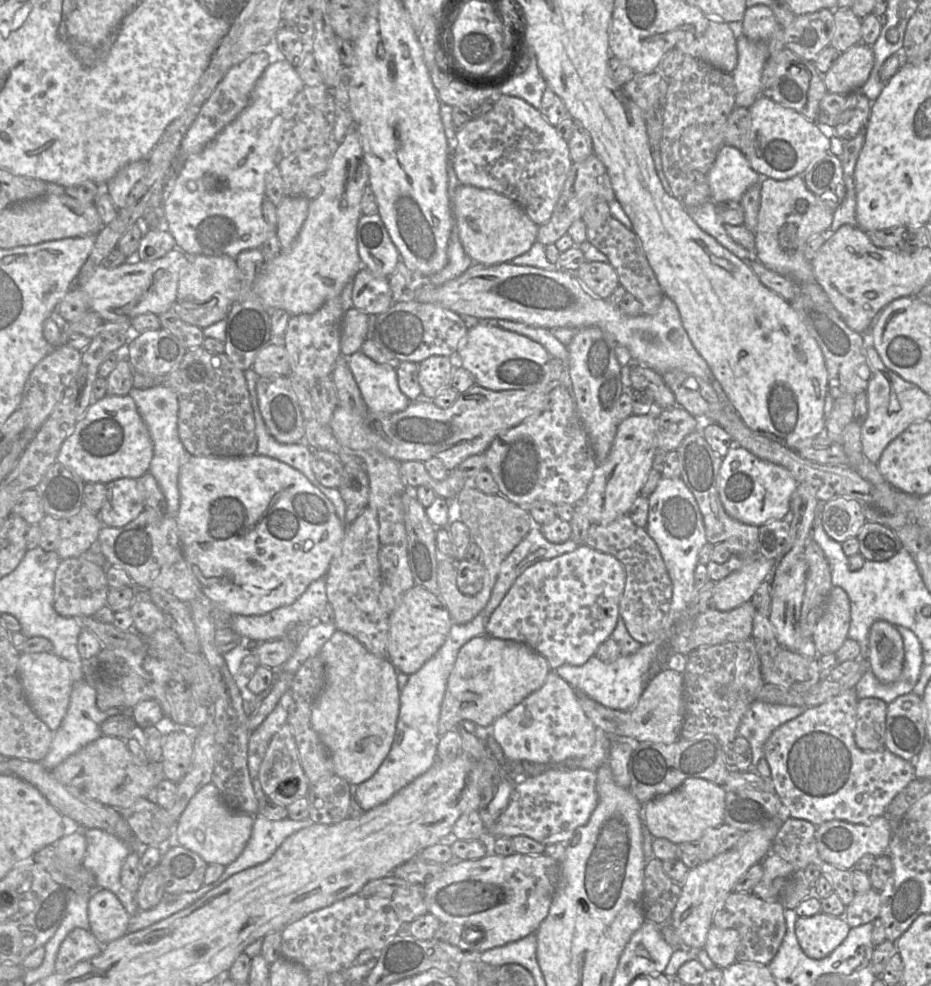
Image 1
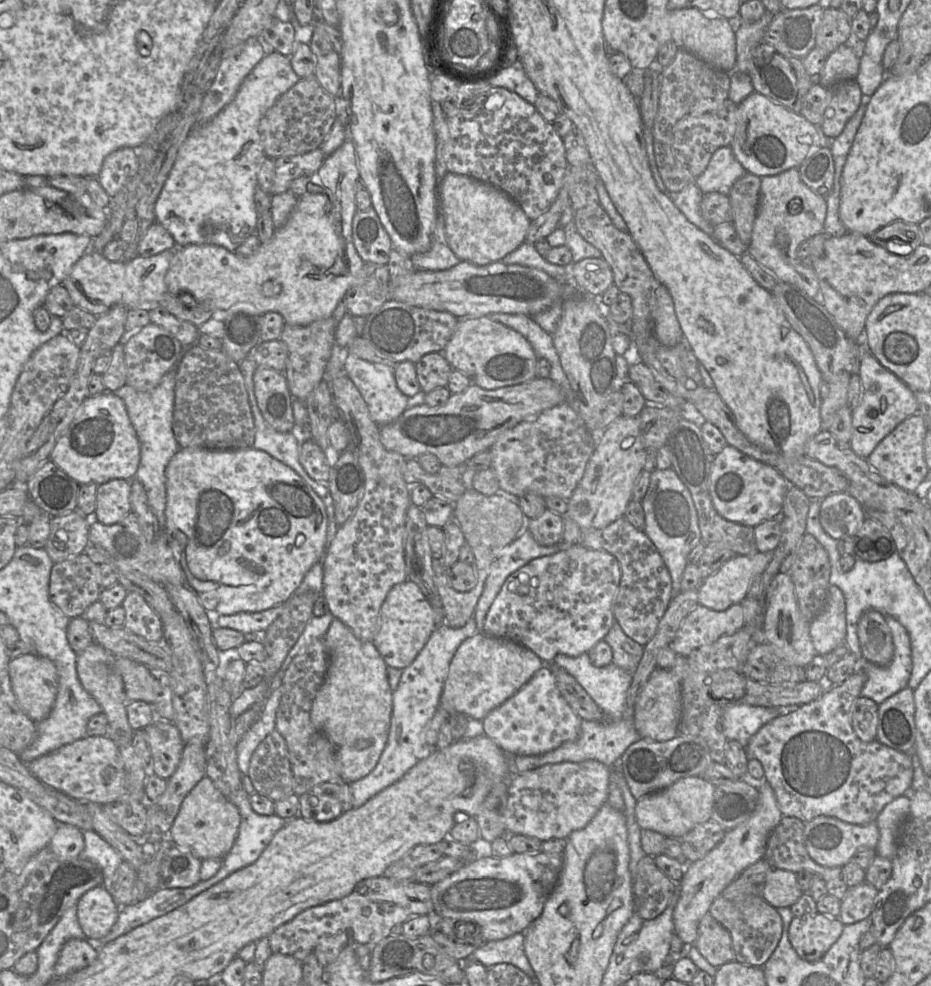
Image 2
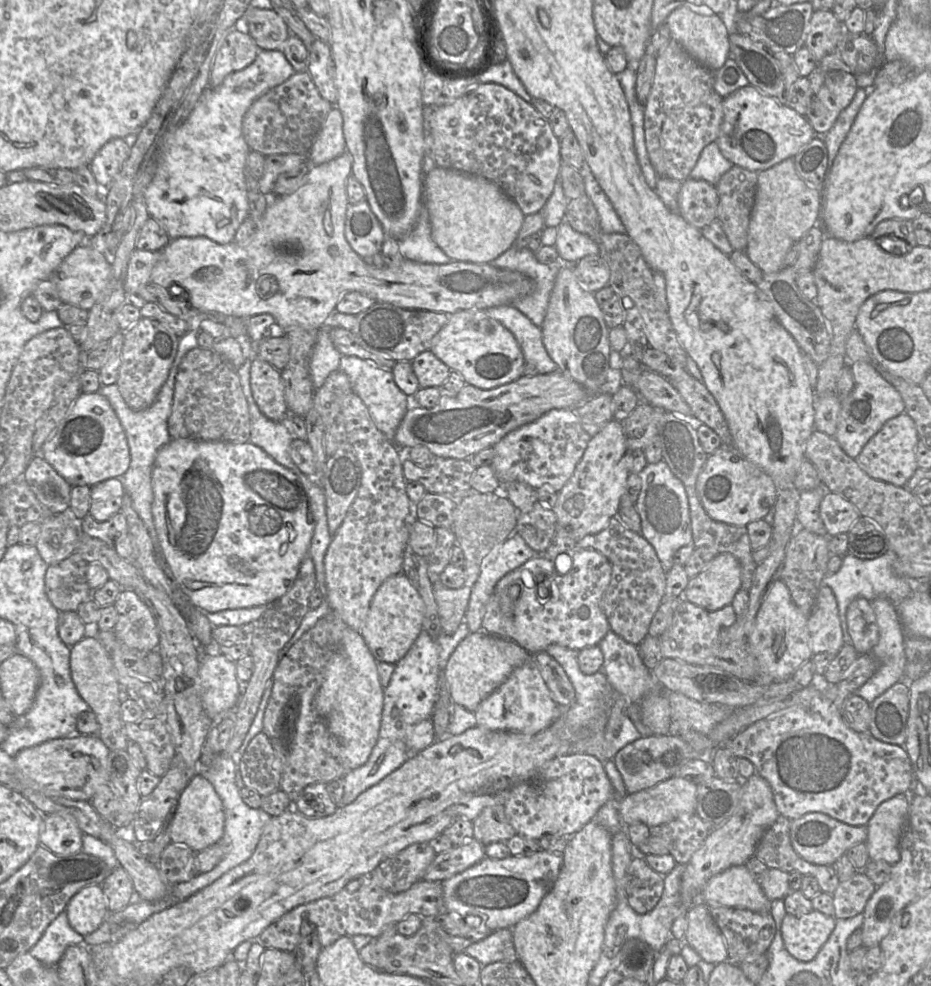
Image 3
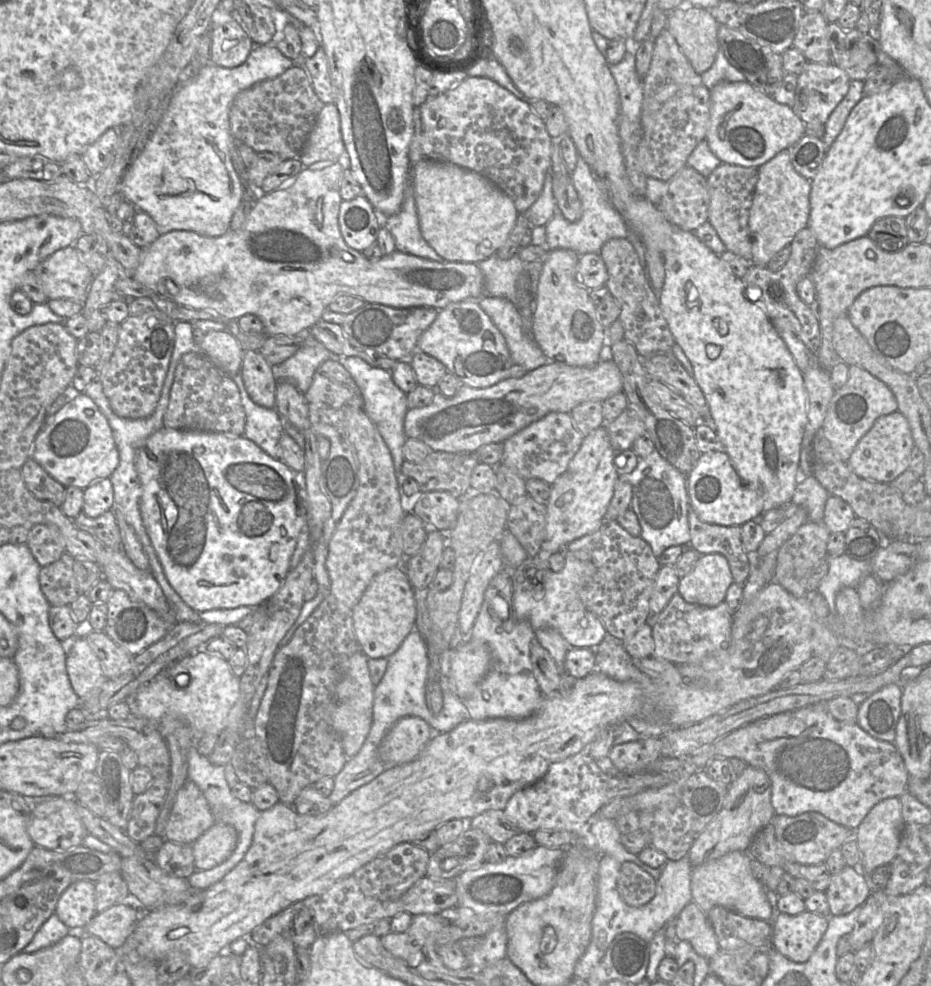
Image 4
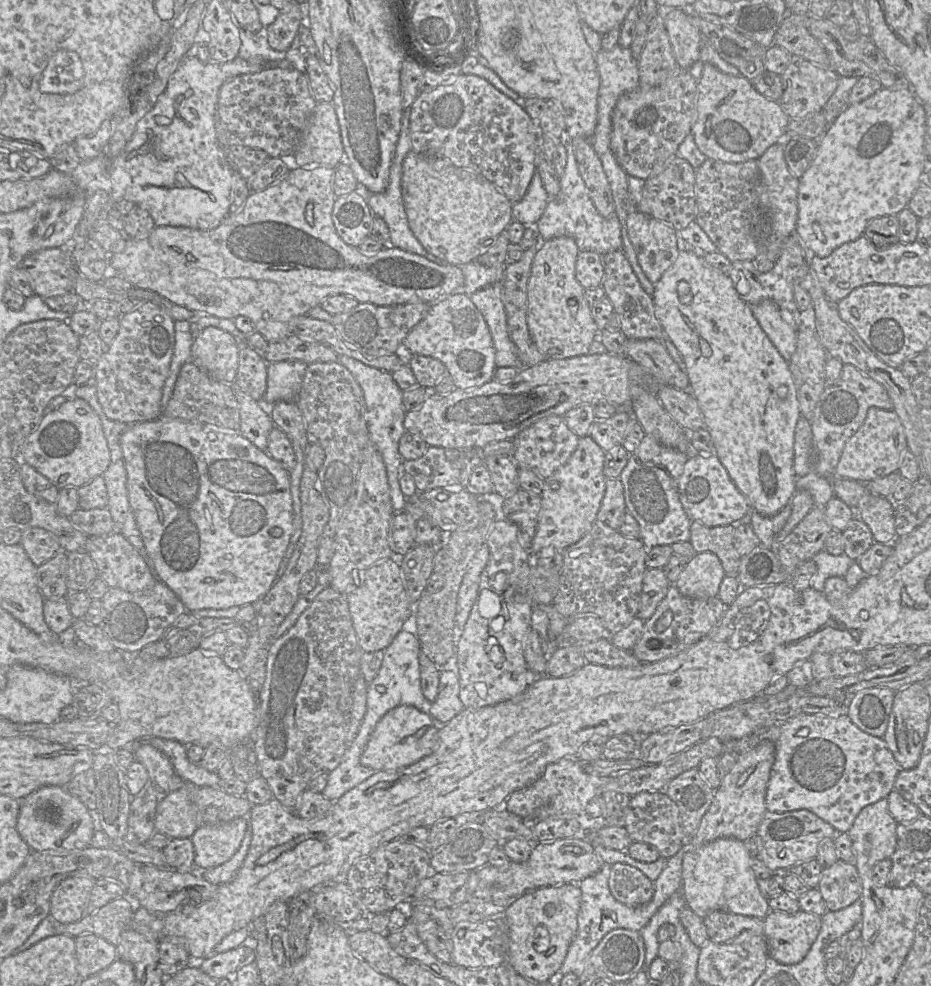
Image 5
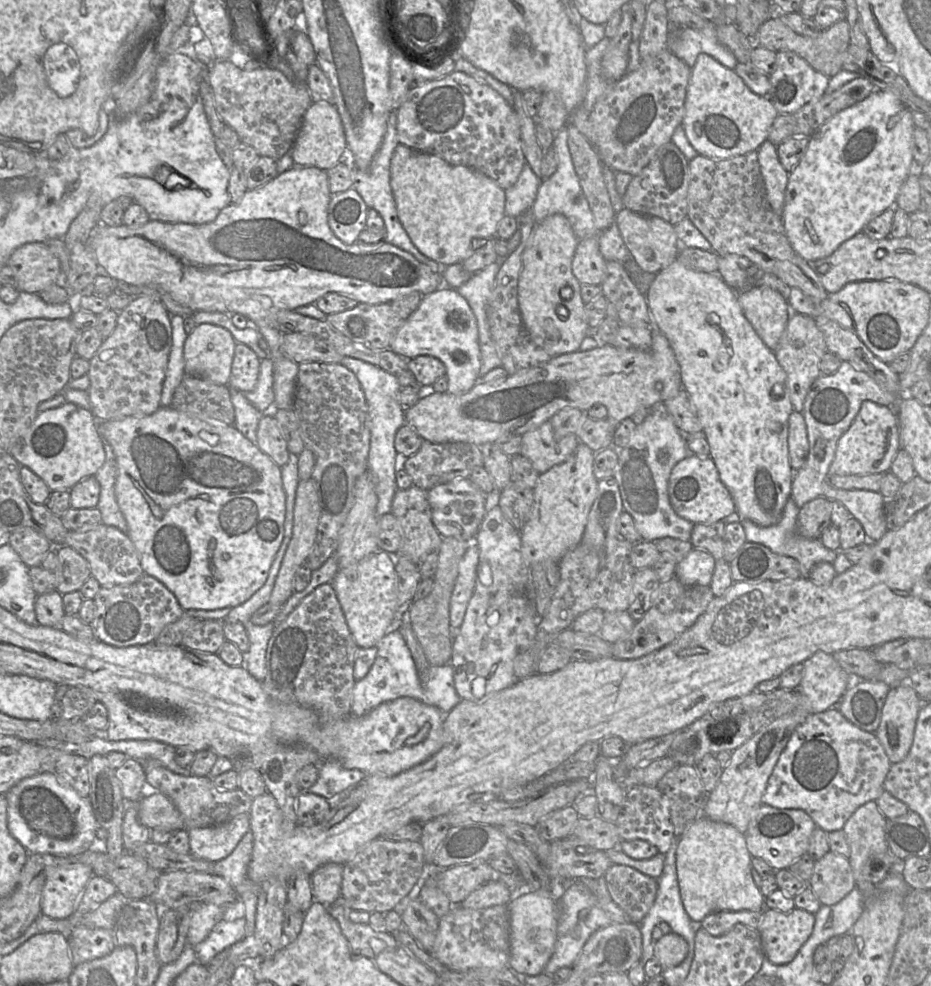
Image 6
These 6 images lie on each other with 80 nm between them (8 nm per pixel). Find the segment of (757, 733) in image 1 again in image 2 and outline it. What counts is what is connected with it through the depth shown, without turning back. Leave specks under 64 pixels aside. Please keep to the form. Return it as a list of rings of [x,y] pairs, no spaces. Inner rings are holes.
[[[719,700],[724,706],[722,713],[722,730],[728,741],[736,740],[744,747],[750,738],[765,724],[778,716],[795,711],[798,705],[769,708]]]

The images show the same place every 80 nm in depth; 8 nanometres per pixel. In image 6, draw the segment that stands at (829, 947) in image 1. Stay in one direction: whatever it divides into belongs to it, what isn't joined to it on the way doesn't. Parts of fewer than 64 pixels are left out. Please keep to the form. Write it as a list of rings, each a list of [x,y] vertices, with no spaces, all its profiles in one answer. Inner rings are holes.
[[[795,907],[788,912],[766,908],[757,928],[766,958],[776,964],[791,962],[810,937],[815,916]]]

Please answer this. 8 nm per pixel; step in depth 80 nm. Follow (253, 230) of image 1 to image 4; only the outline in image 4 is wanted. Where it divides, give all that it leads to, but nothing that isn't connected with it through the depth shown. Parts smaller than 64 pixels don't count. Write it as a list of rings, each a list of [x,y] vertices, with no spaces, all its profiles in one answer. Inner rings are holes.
[[[274,44],[254,46],[253,50],[250,52],[246,61],[240,66],[234,68],[226,68],[217,65],[213,65],[208,62],[204,65],[198,73],[193,76],[186,76],[183,78],[181,83],[178,85],[174,91],[169,104],[164,111],[158,125],[151,133],[148,141],[146,142],[144,148],[133,158],[124,176],[122,177],[119,185],[119,191],[121,192],[124,200],[132,203],[136,209],[141,210],[149,214],[155,221],[158,232],[161,234],[166,234],[174,230],[184,230],[192,231],[198,234],[208,236],[208,237],[218,237],[225,234],[230,229],[230,222],[232,216],[245,196],[245,188],[243,182],[233,165],[233,152],[236,150],[236,140],[234,139],[229,122],[229,111],[231,104],[238,93],[241,91],[268,79],[273,79],[286,70],[291,68],[294,62],[286,58],[275,46]]]

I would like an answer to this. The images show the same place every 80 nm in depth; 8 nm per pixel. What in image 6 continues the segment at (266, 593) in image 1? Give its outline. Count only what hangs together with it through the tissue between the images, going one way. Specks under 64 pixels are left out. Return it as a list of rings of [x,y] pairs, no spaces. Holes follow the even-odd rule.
[[[161,406],[151,415],[98,422],[98,429],[102,439],[110,444],[116,459],[115,497],[127,523],[126,534],[139,555],[144,574],[153,576],[163,583],[175,595],[184,611],[232,609],[247,601],[264,585],[283,540],[286,502],[281,468],[268,455],[244,437],[233,425],[203,420],[171,407]]]

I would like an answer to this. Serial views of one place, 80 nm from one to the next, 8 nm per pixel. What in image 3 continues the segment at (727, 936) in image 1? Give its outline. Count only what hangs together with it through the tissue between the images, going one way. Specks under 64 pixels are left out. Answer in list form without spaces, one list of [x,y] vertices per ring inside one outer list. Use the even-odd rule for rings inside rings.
[[[695,904],[687,912],[688,927],[685,942],[708,963],[714,965],[729,960],[724,937],[714,922],[708,906]]]

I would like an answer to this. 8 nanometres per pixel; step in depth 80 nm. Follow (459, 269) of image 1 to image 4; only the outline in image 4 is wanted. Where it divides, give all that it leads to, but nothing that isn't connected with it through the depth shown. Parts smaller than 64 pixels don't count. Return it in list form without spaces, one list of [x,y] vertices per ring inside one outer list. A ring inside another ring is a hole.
[[[408,184],[400,211],[390,216],[380,216],[383,225],[392,233],[396,250],[433,260],[447,262],[423,238],[416,210],[413,191]]]

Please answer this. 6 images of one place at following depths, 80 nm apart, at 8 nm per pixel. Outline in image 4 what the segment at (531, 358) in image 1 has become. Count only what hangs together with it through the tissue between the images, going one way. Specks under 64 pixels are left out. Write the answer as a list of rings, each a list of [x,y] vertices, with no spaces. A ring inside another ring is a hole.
[[[473,298],[450,303],[440,309],[434,322],[419,337],[417,350],[439,360],[462,385],[472,388],[486,388],[498,383],[506,378],[508,369],[513,365],[503,335]]]

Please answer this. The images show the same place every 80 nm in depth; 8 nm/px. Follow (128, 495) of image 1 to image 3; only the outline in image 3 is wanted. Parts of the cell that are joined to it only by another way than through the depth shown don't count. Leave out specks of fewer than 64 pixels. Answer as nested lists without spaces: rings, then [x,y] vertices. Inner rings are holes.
[[[109,478],[91,486],[89,515],[98,522],[104,522],[121,510],[125,494],[118,478]]]

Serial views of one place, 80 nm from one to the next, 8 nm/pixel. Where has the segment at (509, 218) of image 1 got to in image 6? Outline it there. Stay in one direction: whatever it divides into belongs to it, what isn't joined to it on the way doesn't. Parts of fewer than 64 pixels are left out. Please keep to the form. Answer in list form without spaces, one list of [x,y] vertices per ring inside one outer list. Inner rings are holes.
[[[398,144],[390,161],[390,185],[396,203],[399,220],[416,248],[428,258],[444,266],[461,264],[465,259],[473,255],[477,250],[483,248],[487,242],[496,236],[497,227],[505,214],[505,190],[493,179],[482,172],[467,166],[451,165],[439,156],[420,152],[403,144]]]

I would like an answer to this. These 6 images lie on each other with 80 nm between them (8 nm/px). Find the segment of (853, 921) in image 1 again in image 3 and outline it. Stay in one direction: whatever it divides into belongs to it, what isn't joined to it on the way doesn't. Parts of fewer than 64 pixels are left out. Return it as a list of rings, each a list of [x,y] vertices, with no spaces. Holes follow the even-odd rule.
[[[856,871],[845,881],[840,881],[832,894],[834,905],[834,918],[847,919],[861,914],[876,886],[865,875],[864,871]]]

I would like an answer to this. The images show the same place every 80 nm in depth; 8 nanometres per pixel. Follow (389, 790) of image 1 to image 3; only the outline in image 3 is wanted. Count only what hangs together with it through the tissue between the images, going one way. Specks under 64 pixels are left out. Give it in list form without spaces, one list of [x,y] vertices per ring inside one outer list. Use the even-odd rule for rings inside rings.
[[[463,621],[457,630],[446,635],[441,633],[437,639],[421,631],[405,656],[395,664],[390,682],[384,688],[384,702],[381,725],[377,742],[367,762],[342,777],[344,794],[341,805],[351,804],[361,793],[376,785],[390,773],[406,762],[410,753],[407,748],[408,729],[422,720],[431,719],[434,705],[440,699],[438,680],[447,662],[458,644],[470,634],[469,627]]]

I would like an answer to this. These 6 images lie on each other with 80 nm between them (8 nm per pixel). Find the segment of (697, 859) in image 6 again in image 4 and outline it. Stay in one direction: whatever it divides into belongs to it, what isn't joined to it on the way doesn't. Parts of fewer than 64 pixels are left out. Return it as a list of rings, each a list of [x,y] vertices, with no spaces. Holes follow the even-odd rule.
[[[732,851],[691,869],[692,901],[705,913],[714,907],[723,907],[744,916],[769,921],[772,908],[765,888],[754,876],[748,851]]]

